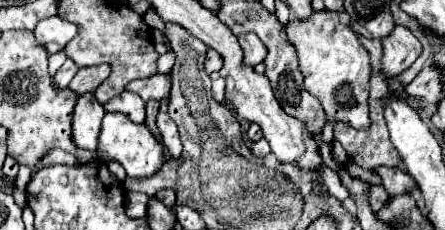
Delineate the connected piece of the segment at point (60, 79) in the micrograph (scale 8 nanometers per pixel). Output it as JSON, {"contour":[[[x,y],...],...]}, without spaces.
{"contour":[[[69,58],[65,60],[65,64],[57,70],[57,74],[55,74],[55,84],[59,86],[59,88],[65,88],[65,86],[69,86],[69,82],[71,82],[71,78],[75,76],[75,72],[77,72],[79,68],[77,68],[77,64],[73,64]]]}

